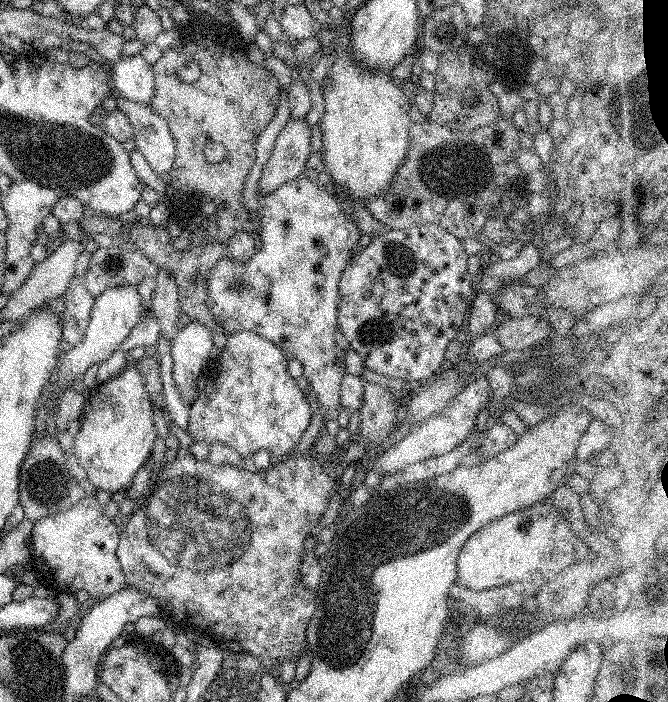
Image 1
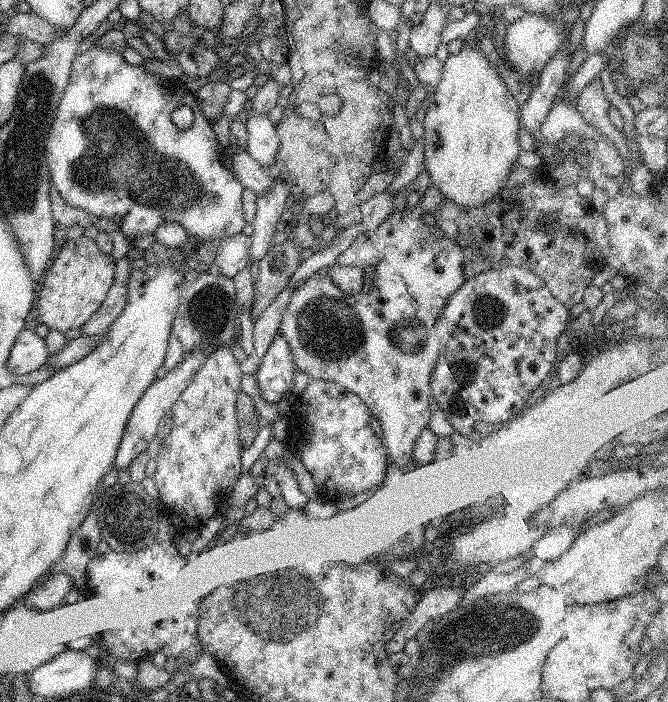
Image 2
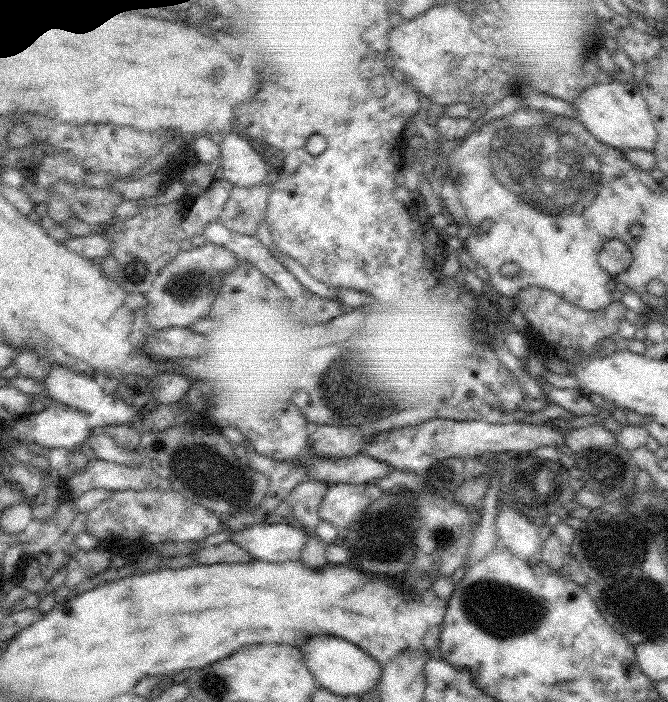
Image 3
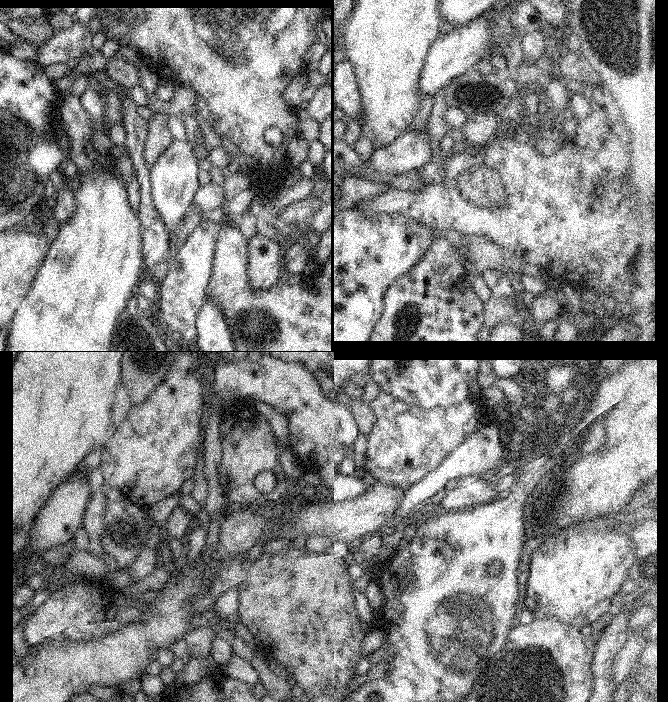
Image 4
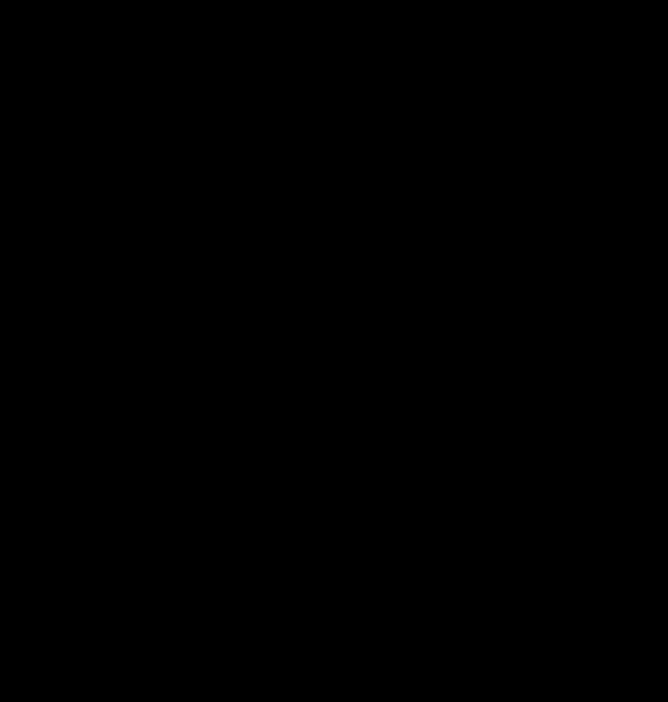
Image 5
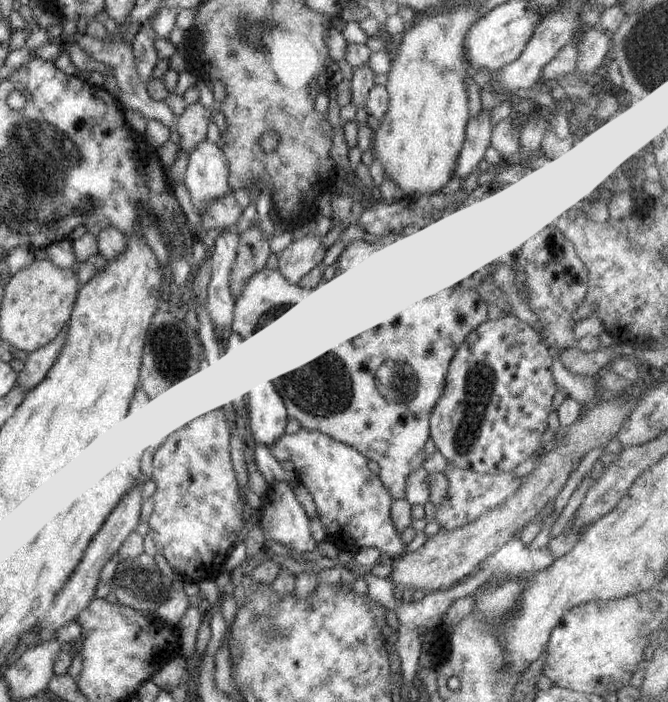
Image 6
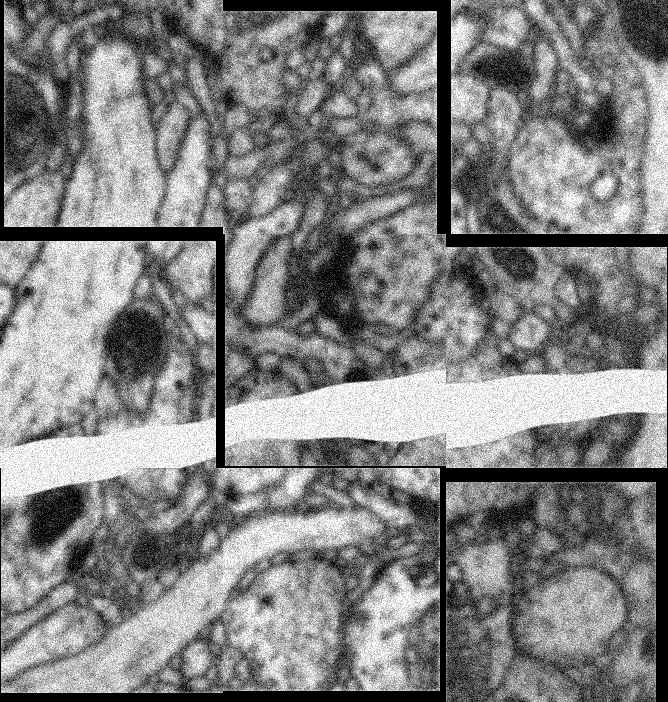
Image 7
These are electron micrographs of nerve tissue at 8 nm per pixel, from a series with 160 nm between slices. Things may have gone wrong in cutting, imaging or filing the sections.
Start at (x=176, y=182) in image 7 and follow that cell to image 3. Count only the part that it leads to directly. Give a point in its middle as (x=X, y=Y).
(x=270, y=542)

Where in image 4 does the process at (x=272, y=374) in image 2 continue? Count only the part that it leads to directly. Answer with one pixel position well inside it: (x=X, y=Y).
(x=213, y=340)

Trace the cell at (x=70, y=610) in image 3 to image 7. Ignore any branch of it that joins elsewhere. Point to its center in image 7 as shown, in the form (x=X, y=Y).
(x=42, y=376)

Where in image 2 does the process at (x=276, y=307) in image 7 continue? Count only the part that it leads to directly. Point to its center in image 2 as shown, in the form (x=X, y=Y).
(x=364, y=252)

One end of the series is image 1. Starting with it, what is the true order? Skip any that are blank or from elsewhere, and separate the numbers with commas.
1, 2, 6, 4, 7, 3

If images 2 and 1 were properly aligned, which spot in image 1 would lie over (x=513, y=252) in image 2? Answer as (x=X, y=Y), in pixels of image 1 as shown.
(x=416, y=200)

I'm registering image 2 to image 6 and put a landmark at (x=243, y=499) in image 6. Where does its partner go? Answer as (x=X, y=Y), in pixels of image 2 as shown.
(x=246, y=441)

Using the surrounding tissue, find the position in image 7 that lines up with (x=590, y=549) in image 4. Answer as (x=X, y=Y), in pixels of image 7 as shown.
(x=577, y=591)

